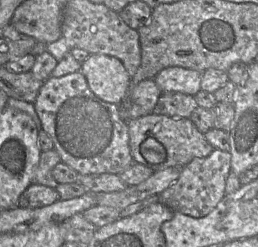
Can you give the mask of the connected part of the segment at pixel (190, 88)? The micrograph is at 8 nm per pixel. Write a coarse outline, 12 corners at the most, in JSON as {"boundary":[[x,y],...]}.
{"boundary":[[166,67],[154,81],[161,92],[195,96],[202,73]]}

